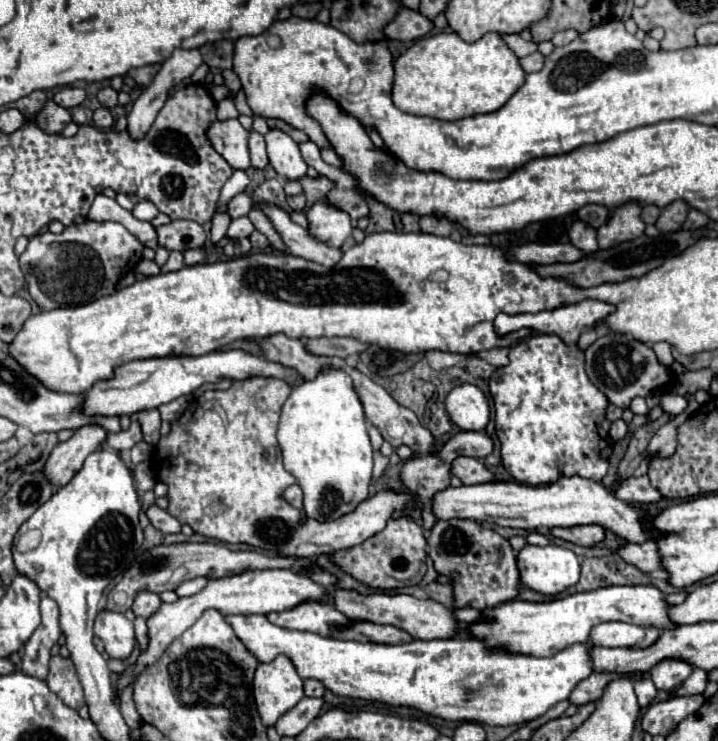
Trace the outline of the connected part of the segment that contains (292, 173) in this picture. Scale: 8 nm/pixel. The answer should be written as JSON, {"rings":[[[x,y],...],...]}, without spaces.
{"rings":[[[270,129],[266,133],[268,157],[270,165],[276,169],[278,175],[286,175],[288,179],[300,179],[306,175],[306,163],[300,155],[298,143],[280,129]]]}

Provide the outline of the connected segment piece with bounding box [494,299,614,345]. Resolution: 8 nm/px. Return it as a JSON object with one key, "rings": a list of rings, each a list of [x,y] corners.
{"rings":[[[584,299],[576,305],[568,305],[568,307],[558,307],[554,311],[540,311],[540,313],[522,313],[522,315],[506,315],[506,313],[500,313],[494,321],[494,329],[498,335],[506,335],[506,333],[512,333],[512,331],[518,331],[522,327],[530,327],[536,335],[538,333],[554,333],[558,335],[566,345],[574,345],[580,337],[580,333],[588,327],[594,327],[596,321],[604,319],[606,315],[610,315],[614,311],[614,305],[608,305],[608,303],[602,303],[602,301],[592,301],[592,299]]]}

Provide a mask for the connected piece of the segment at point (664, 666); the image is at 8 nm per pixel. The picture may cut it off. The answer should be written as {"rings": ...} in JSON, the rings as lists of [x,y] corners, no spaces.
{"rings":[[[662,659],[662,663],[654,665],[650,677],[660,691],[674,691],[678,689],[692,673],[692,665],[682,659]]]}

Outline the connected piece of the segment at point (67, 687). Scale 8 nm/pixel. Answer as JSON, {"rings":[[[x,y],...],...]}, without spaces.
{"rings":[[[60,655],[52,657],[50,673],[46,677],[46,683],[48,683],[50,691],[54,691],[68,707],[80,709],[84,705],[82,685],[78,681],[74,663],[70,659],[62,659]]]}

